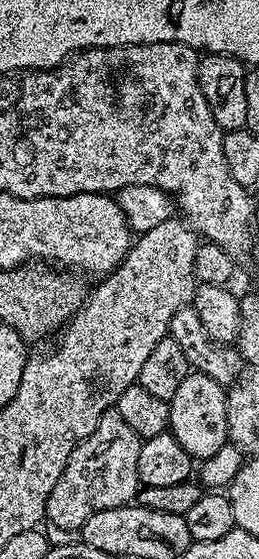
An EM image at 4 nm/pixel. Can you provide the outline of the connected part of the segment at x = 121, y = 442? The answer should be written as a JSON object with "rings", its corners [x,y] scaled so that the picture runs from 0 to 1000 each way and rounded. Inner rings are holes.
{"rings":[[[452,733],[413,735],[390,746],[375,767],[266,818],[220,868],[205,868],[205,882],[189,882],[181,898],[178,934],[201,943],[305,950],[390,911],[452,911],[494,905],[533,887],[544,869],[529,853],[529,810],[537,809],[541,785],[483,753],[467,753],[467,739]]]}

